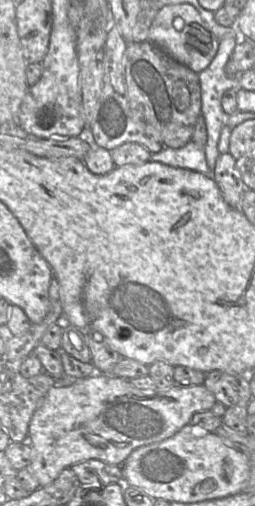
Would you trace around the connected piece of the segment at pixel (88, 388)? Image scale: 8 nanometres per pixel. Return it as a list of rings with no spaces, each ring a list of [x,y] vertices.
[[[110,374],[80,378],[69,386],[52,386],[42,404],[33,414],[28,428],[28,440],[23,442],[32,448],[28,466],[39,486],[52,483],[65,468],[87,460],[96,459],[106,464],[121,466],[130,453],[145,445],[161,442],[175,435],[190,423],[197,412],[211,410],[216,399],[202,384],[196,386],[173,385],[166,390],[141,391],[133,387],[129,379]]]

